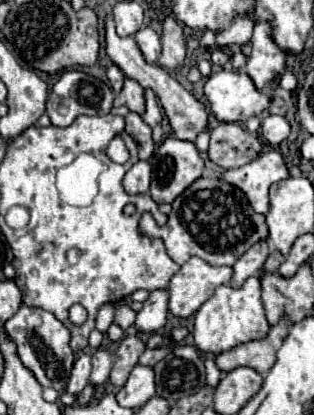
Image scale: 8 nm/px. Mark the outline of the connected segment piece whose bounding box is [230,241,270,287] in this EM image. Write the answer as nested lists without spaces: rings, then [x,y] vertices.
[[[258,241],[256,245],[252,245],[232,267],[232,281],[230,285],[232,287],[240,287],[248,277],[252,275],[258,275],[266,257],[268,257],[270,249],[268,249],[268,243],[266,241]]]

